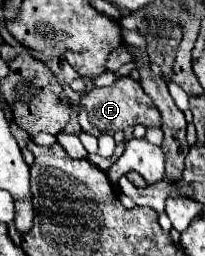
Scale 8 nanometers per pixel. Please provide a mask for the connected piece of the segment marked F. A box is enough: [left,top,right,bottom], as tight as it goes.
[78,77,162,137]

